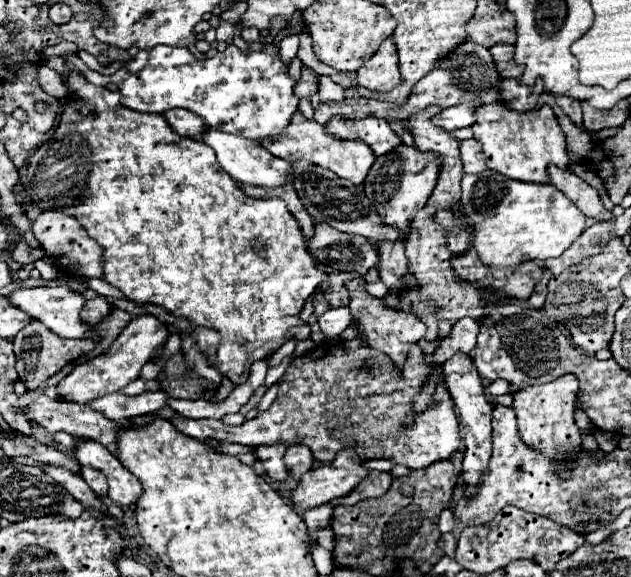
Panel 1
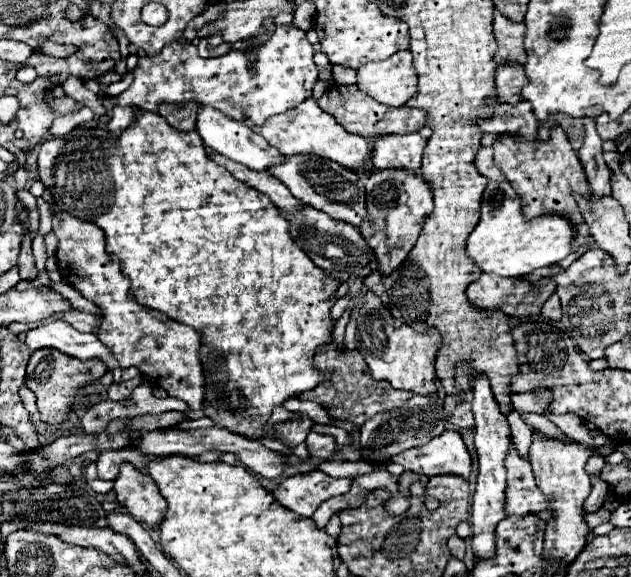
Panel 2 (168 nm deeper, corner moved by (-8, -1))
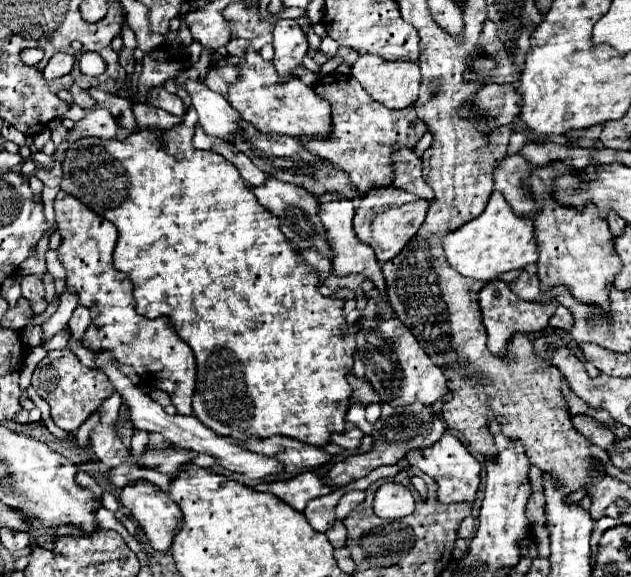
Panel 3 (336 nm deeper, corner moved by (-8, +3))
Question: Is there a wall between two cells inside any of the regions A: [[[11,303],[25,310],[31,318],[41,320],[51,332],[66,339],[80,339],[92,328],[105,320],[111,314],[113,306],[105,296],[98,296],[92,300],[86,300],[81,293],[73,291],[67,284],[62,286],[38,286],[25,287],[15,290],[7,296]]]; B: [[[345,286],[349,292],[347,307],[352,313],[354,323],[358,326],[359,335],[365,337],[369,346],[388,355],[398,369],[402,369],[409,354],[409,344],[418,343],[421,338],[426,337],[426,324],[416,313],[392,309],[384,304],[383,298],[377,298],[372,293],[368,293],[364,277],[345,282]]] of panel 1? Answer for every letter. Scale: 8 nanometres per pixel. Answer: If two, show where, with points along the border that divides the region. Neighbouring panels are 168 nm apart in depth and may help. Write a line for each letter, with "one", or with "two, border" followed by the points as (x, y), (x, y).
A: two, border (87, 300), (83, 304), (81, 316), (93, 327)
B: one

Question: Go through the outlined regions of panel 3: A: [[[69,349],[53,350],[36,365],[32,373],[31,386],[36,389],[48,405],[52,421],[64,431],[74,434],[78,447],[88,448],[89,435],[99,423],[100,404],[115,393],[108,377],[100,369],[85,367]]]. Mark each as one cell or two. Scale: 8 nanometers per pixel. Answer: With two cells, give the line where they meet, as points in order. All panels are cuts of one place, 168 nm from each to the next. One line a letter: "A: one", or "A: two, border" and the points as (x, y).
A: two, border (98, 410), (96, 409), (74, 433)

